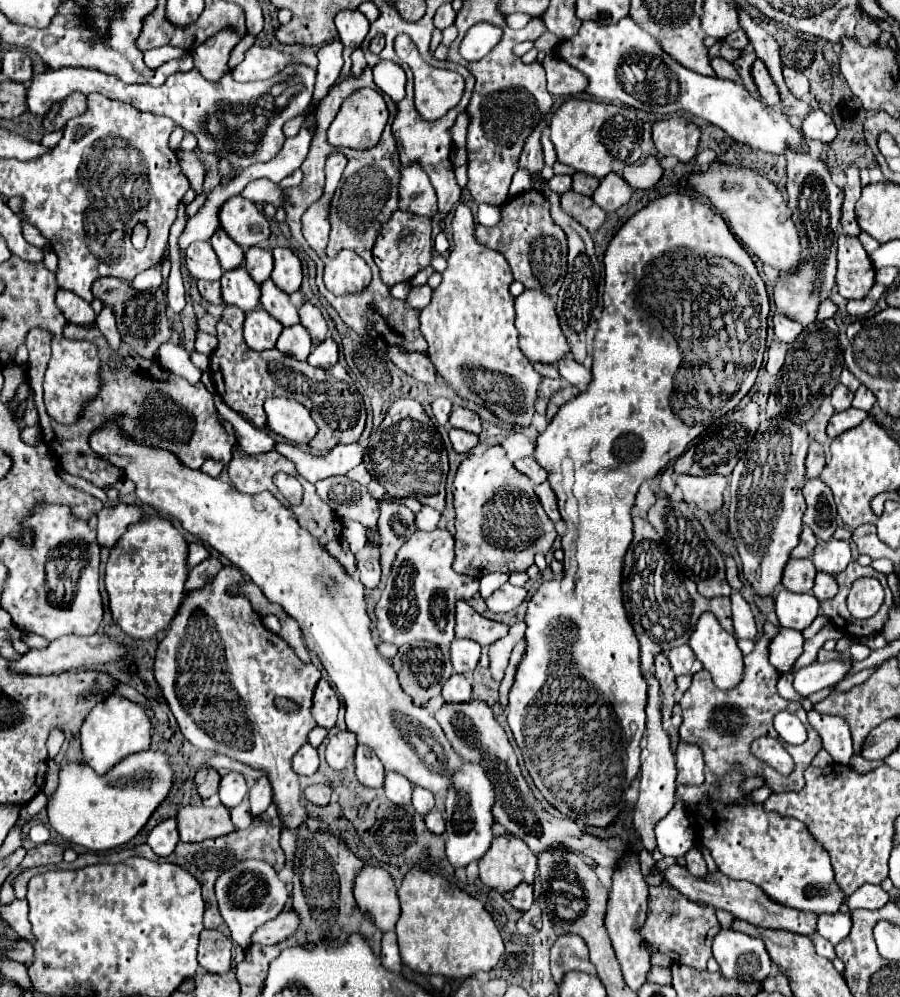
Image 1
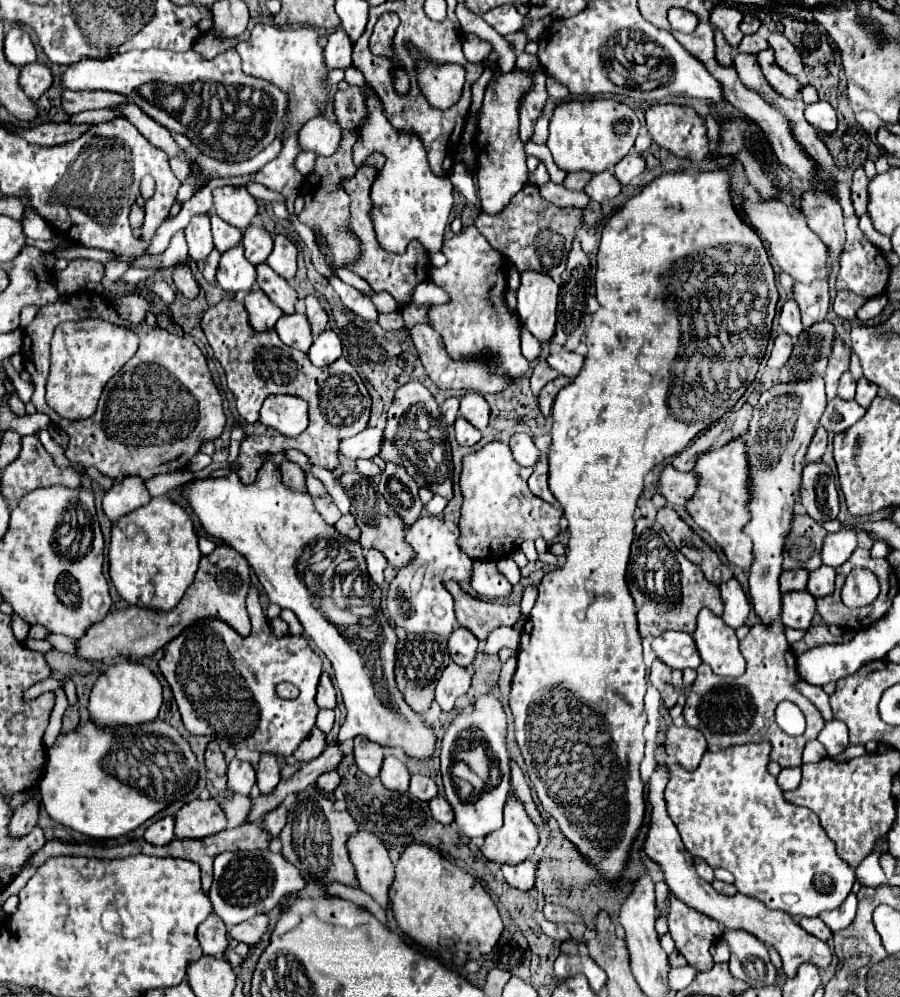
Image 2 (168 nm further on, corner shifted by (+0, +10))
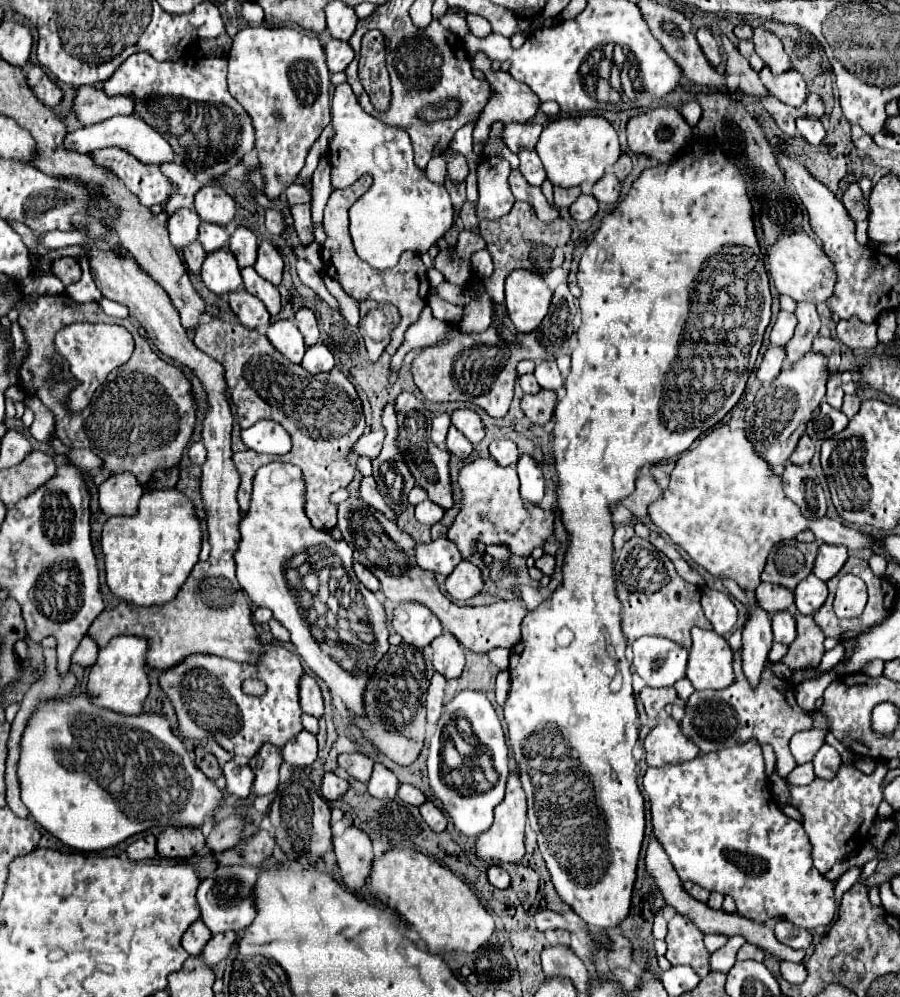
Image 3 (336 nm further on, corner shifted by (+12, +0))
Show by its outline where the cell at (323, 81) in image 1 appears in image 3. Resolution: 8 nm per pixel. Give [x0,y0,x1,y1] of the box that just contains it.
[325,40,355,72]

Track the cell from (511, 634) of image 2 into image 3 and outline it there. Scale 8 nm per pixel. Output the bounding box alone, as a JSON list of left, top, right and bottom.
[489,648,509,670]

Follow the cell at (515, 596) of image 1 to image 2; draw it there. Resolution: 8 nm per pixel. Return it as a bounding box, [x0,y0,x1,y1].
[471,560,513,598]

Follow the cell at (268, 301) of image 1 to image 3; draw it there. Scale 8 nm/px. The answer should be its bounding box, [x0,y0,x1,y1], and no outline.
[241,268,281,316]

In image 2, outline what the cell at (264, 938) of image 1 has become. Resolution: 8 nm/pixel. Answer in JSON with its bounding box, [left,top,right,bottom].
[229,914,269,944]

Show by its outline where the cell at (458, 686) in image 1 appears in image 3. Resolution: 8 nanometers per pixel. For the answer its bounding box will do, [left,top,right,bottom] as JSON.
[427,674,447,724]

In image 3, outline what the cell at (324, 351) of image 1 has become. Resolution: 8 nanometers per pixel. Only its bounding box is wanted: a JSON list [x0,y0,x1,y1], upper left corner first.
[301,342,335,374]

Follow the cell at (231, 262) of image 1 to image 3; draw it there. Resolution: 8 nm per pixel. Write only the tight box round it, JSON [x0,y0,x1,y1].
[199,222,229,252]

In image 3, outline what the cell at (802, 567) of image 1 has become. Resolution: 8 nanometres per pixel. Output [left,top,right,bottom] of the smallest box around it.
[755,582,793,614]

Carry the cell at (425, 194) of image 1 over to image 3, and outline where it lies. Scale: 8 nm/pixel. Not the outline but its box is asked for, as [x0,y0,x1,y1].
[329,84,453,270]

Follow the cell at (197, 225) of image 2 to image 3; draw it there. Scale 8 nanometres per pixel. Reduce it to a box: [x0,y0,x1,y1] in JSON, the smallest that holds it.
[169,210,201,248]

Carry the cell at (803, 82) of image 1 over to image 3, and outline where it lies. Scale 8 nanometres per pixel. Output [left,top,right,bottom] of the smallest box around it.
[751,28,791,74]

